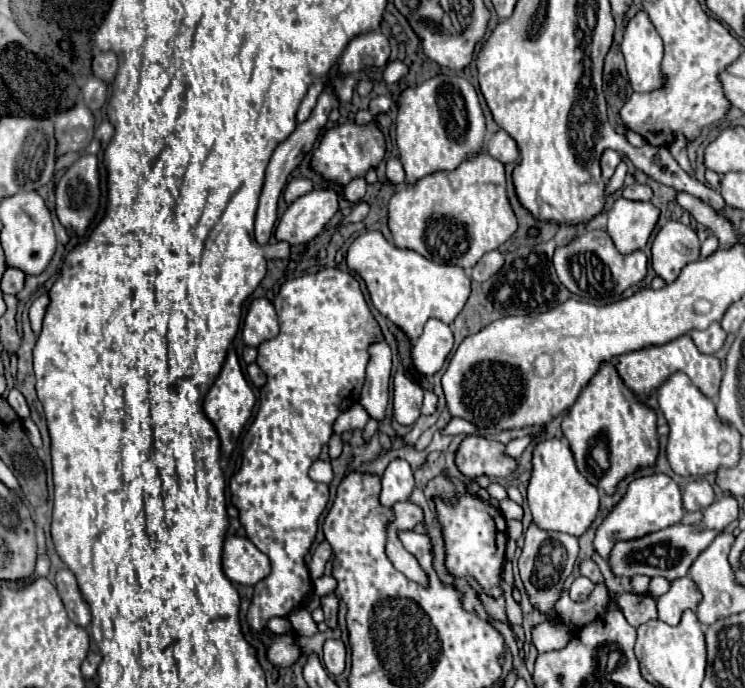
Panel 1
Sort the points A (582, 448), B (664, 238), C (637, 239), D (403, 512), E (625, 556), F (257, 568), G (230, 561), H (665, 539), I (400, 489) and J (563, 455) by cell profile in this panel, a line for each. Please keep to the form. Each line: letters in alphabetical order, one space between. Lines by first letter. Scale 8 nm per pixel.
A
B
C
D
E H
F G
I
J

